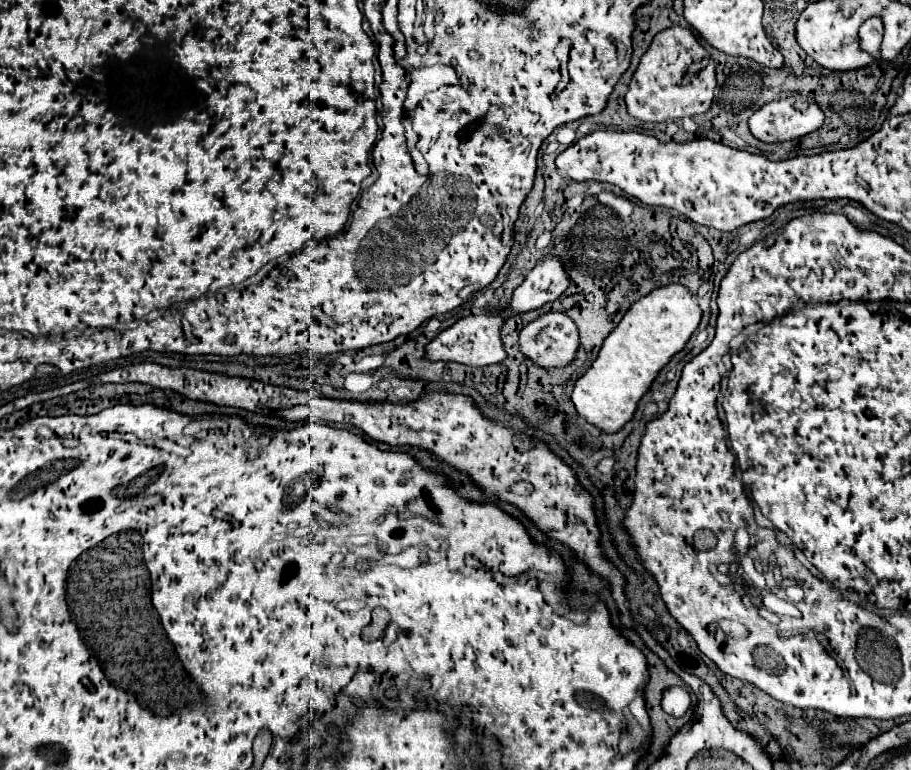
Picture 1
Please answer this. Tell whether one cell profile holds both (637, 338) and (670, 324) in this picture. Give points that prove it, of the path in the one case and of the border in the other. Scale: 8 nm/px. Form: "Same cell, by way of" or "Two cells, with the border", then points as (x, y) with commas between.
Same cell, by way of (652, 328)

